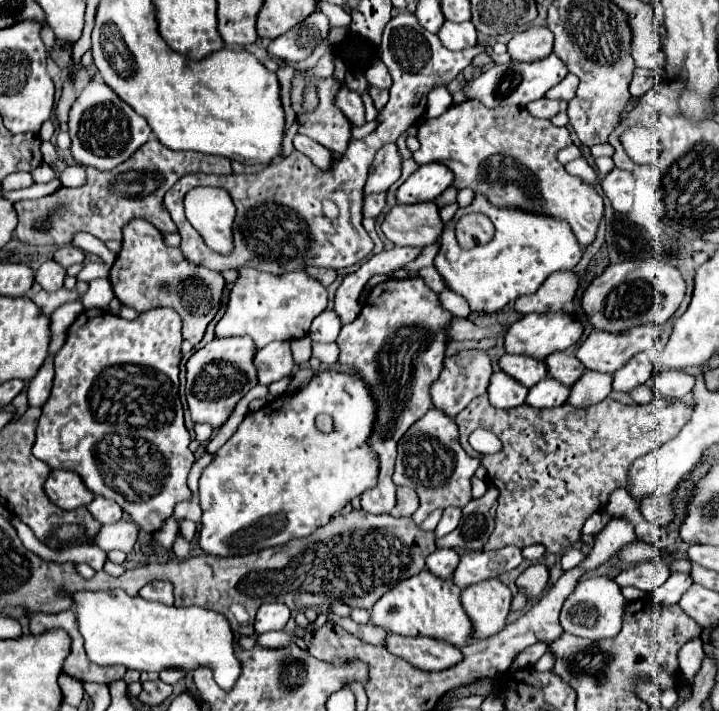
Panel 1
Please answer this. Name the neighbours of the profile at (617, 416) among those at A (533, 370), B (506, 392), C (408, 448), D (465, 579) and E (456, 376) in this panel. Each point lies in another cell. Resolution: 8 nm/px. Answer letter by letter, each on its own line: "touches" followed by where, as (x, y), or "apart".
A: apart
B: touches (499, 408)
C: touches (462, 446)
D: touches (504, 546)
E: touches (469, 404)

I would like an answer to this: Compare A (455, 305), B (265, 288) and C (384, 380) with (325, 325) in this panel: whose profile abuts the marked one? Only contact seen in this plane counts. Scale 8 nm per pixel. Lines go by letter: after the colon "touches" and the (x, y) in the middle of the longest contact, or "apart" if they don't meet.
A: apart
B: touches (312, 321)
C: touches (339, 332)

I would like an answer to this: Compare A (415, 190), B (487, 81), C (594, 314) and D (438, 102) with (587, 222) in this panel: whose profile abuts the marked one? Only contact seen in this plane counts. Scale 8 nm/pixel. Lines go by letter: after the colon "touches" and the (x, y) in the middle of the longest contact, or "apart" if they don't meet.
A: touches (443, 165)
B: touches (495, 106)
C: apart
D: touches (439, 114)

